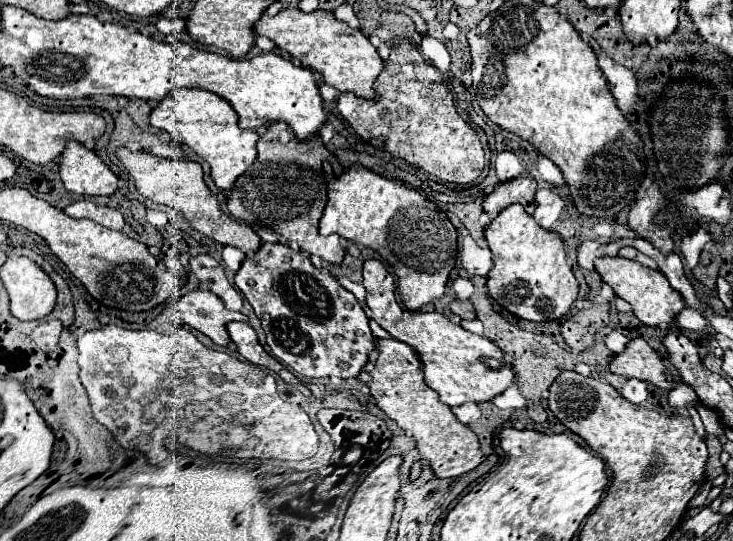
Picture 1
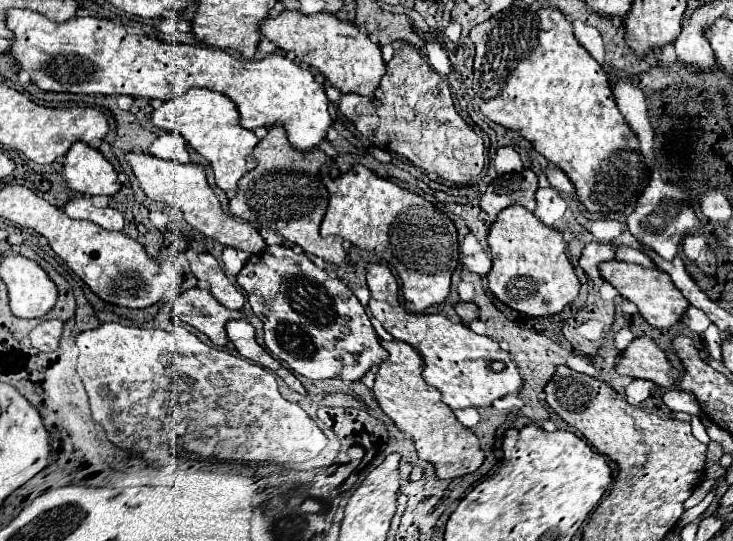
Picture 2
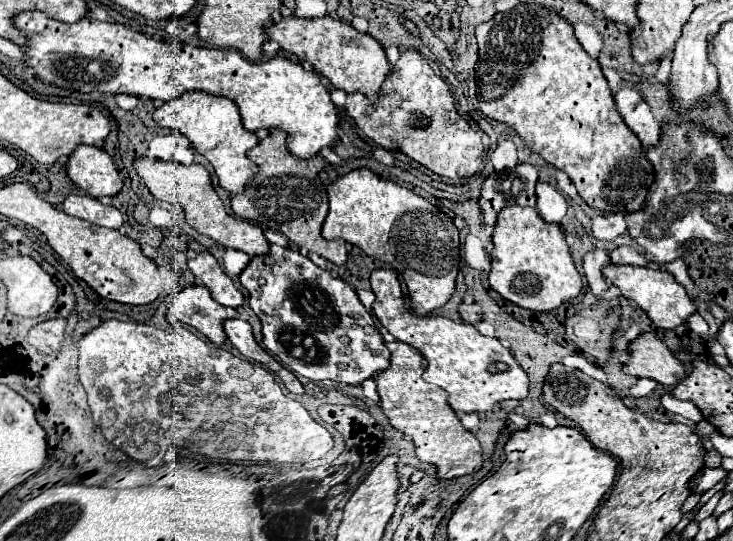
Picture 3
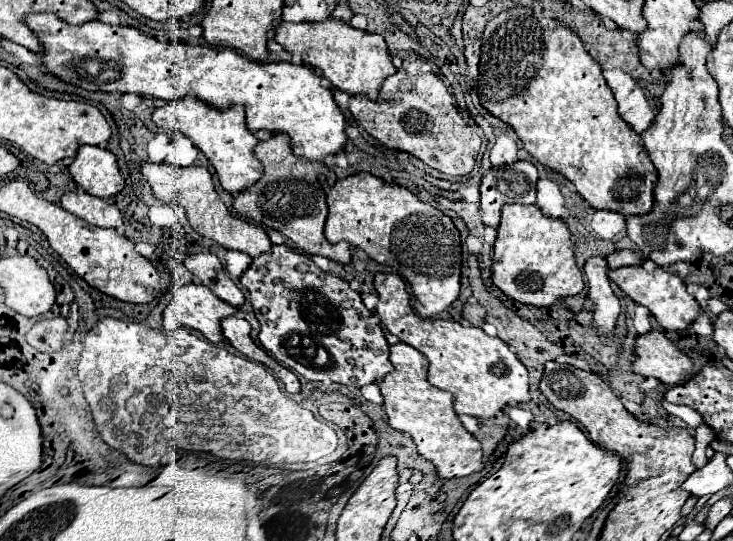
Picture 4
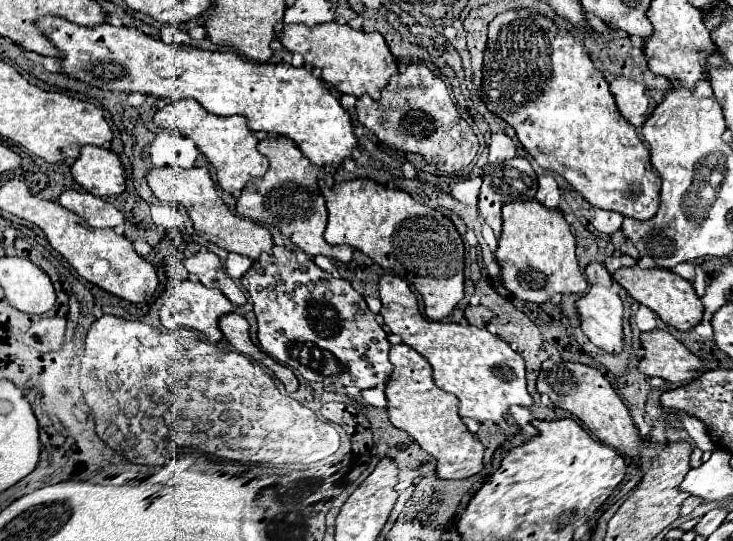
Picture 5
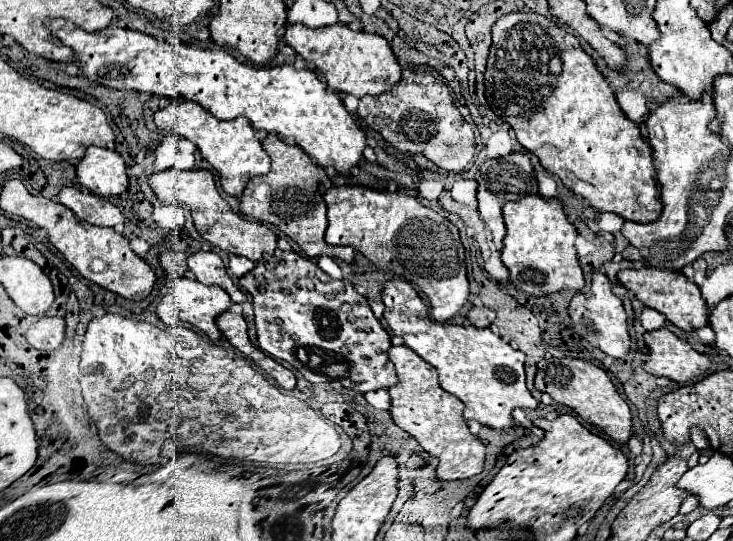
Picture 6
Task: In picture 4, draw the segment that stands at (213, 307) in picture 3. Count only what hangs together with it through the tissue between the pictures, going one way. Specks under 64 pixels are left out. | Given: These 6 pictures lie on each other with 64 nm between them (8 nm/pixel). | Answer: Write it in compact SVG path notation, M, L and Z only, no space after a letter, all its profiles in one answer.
M190 282L190 284L184 284L182 288L174 290L174 296L172 296L172 300L168 302L168 306L164 310L164 328L168 328L168 330L178 330L182 326L192 328L192 330L202 332L208 342L220 344L224 340L220 320L226 318L226 316L232 316L232 314L236 314L236 308L230 306L228 302L216 298L214 292L208 286Z

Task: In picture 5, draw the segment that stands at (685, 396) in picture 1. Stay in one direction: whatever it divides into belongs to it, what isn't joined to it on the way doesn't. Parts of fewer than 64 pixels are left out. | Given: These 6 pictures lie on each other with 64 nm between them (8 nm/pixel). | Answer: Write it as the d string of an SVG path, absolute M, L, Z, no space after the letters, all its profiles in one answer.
M680 412L680 416L682 416L684 430L690 434L692 442L696 444L696 448L700 448L700 450L704 450L704 452L706 452L706 450L712 452L716 446L714 446L714 442L712 442L710 436L708 436L706 426L704 426L698 418L694 418L694 416L686 416L686 414L682 414L682 412Z

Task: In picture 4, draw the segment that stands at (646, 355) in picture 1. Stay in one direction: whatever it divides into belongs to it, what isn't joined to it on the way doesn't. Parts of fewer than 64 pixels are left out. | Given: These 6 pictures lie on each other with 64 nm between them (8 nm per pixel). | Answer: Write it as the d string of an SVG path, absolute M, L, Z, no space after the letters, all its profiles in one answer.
M660 330L636 338L636 360L632 370L640 376L654 376L664 384L682 384L696 374L694 362Z

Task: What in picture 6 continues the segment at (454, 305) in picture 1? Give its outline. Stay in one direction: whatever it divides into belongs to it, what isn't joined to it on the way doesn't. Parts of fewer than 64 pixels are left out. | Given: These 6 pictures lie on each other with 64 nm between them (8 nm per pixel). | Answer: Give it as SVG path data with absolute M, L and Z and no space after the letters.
M474 306L474 308L468 312L468 320L470 320L470 324L476 326L476 328L488 328L488 326L494 322L494 318L496 318L496 312L490 310L490 308L476 308L476 306Z

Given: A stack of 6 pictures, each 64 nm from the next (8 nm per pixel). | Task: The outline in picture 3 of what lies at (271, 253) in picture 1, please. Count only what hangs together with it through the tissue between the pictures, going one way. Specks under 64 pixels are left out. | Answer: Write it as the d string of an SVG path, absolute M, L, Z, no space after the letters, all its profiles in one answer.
M272 244L266 254L254 256L254 258L250 260L250 264L248 264L248 266L244 268L244 272L240 274L240 284L248 290L248 294L250 294L250 298L248 298L250 308L254 310L254 314L256 314L256 316L260 318L260 322L262 322L262 334L264 334L262 344L264 344L264 348L266 348L284 368L288 368L290 372L300 374L300 376L304 376L304 378L308 378L308 380L312 380L312 382L318 382L318 380L334 380L334 382L342 382L342 384L362 384L362 382L368 380L368 378L376 378L380 372L384 372L384 370L390 366L390 362L388 362L388 360L390 360L390 350L386 348L380 330L374 326L376 322L374 322L372 314L370 314L370 312L362 306L362 302L358 300L358 294L356 294L344 280L332 276L328 270L318 268L308 256L302 256L300 252L296 252L296 250L292 250L292 248L284 248L284 246Z

